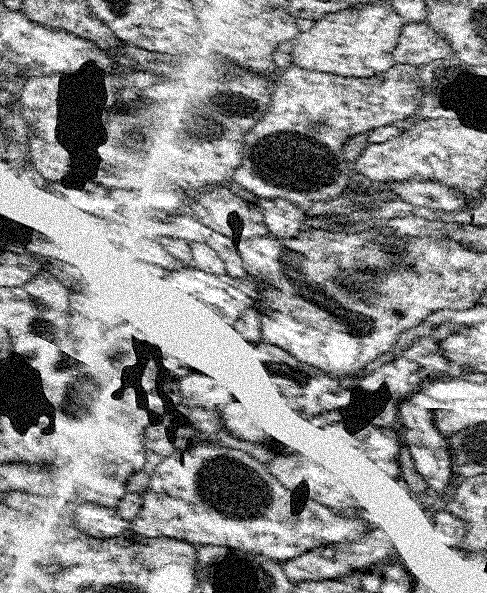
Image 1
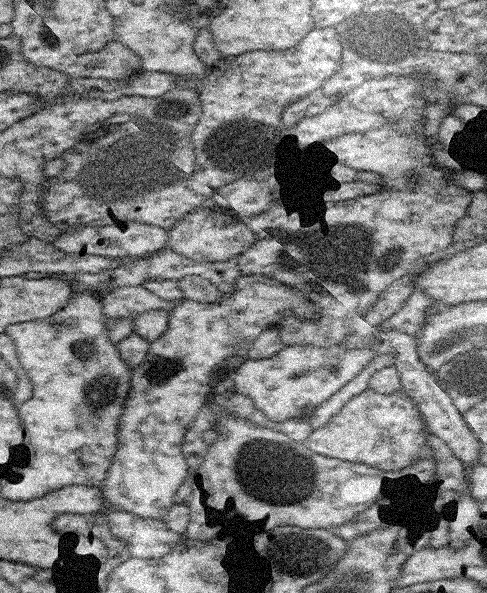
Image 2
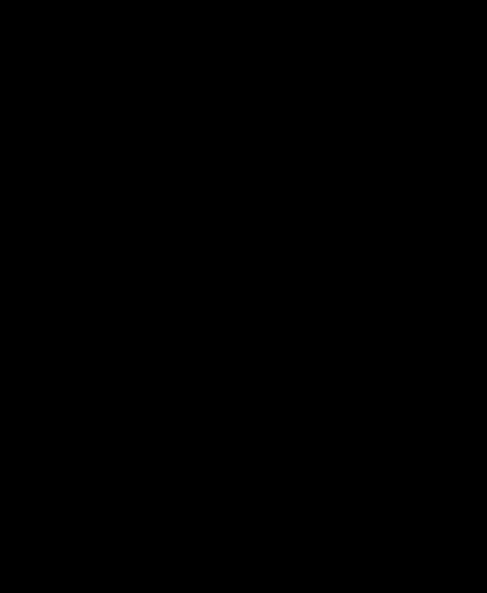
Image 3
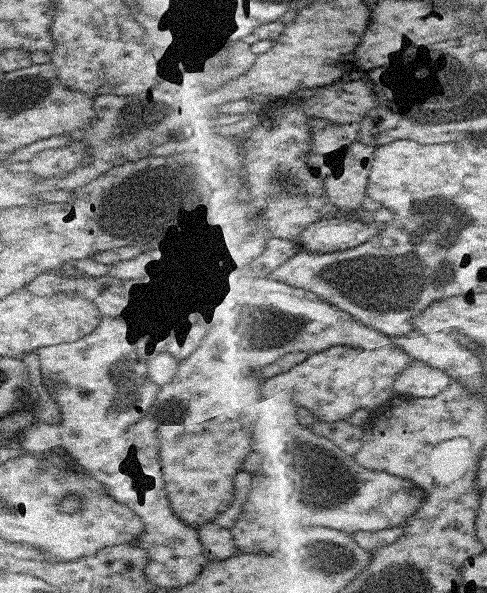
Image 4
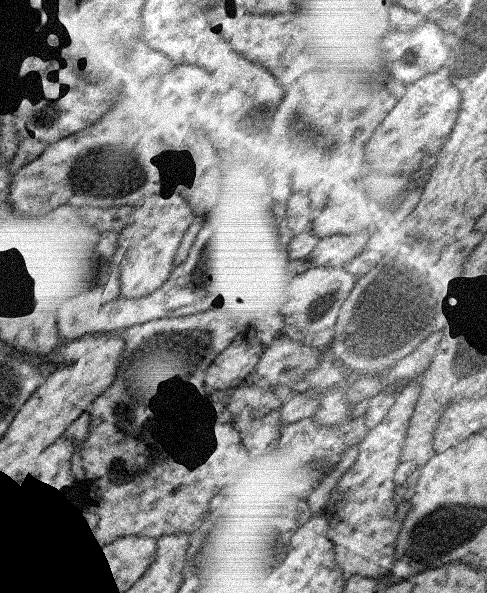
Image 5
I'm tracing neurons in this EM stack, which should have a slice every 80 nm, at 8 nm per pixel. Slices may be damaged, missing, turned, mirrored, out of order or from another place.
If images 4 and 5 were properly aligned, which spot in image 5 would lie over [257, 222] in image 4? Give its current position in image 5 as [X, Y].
[299, 332]

